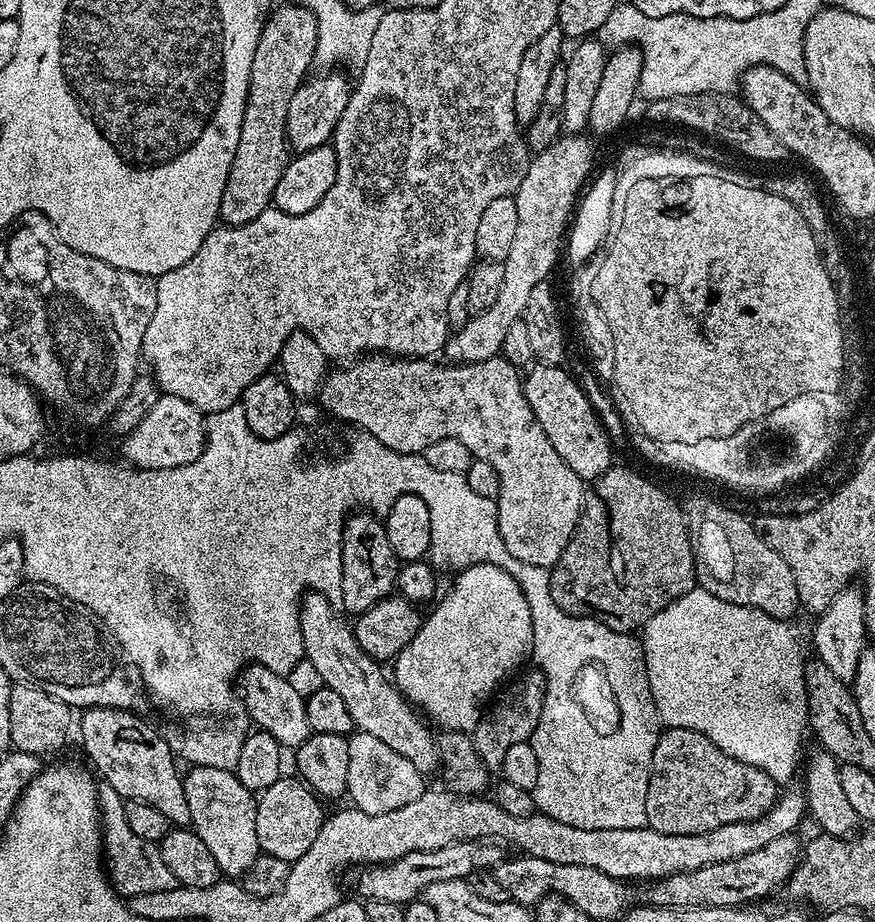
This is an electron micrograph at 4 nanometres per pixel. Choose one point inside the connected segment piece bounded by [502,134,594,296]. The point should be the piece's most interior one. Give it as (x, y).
(546, 198)

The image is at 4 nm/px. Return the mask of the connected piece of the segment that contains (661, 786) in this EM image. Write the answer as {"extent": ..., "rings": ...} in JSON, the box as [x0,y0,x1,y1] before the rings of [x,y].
{"extent":[647,728,778,834],"rings":[[[669,728],[659,733],[656,750],[652,755],[652,776],[648,779],[647,827],[662,834],[706,834],[718,830],[718,826],[730,826],[734,822],[757,820],[768,815],[778,803],[778,781],[770,778],[764,769],[750,766],[730,754],[726,754],[706,734],[698,734],[685,728]]]}

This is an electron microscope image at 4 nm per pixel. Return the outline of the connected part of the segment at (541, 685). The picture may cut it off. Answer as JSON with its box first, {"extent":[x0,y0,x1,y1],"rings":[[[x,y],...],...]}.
{"extent":[474,671,546,770],"rings":[[[539,671],[536,672],[522,677],[521,680],[513,679],[491,701],[490,707],[478,722],[474,733],[474,742],[478,753],[481,754],[490,770],[499,769],[503,765],[506,758],[506,750],[510,750],[510,746],[527,744],[532,739],[534,730],[538,726],[538,718],[542,714],[544,689],[546,687],[545,677]]]}

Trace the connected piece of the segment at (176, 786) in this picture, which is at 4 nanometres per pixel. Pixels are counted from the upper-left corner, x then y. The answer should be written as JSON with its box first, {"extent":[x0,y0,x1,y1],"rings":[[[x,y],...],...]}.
{"extent":[79,708,192,828],"rings":[[[90,708],[81,715],[84,716],[81,720],[79,717],[80,740],[84,743],[89,758],[92,759],[91,767],[97,777],[104,776],[103,783],[113,788],[123,800],[146,802],[146,806],[154,806],[154,810],[166,814],[169,825],[177,828],[189,827],[192,823],[190,806],[186,806],[186,790],[182,772],[176,769],[178,760],[174,755],[173,745],[171,748],[142,717],[135,716],[134,713],[135,711],[123,708]]]}

